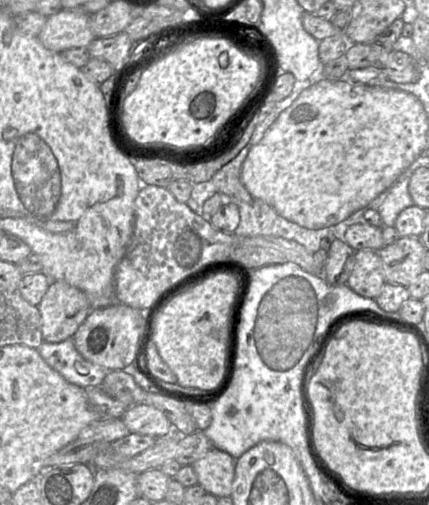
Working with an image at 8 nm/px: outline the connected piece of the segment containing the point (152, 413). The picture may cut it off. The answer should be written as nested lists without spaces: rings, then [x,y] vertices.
[[[150,405],[129,407],[121,419],[130,433],[161,437],[176,431],[170,420],[160,410]]]

